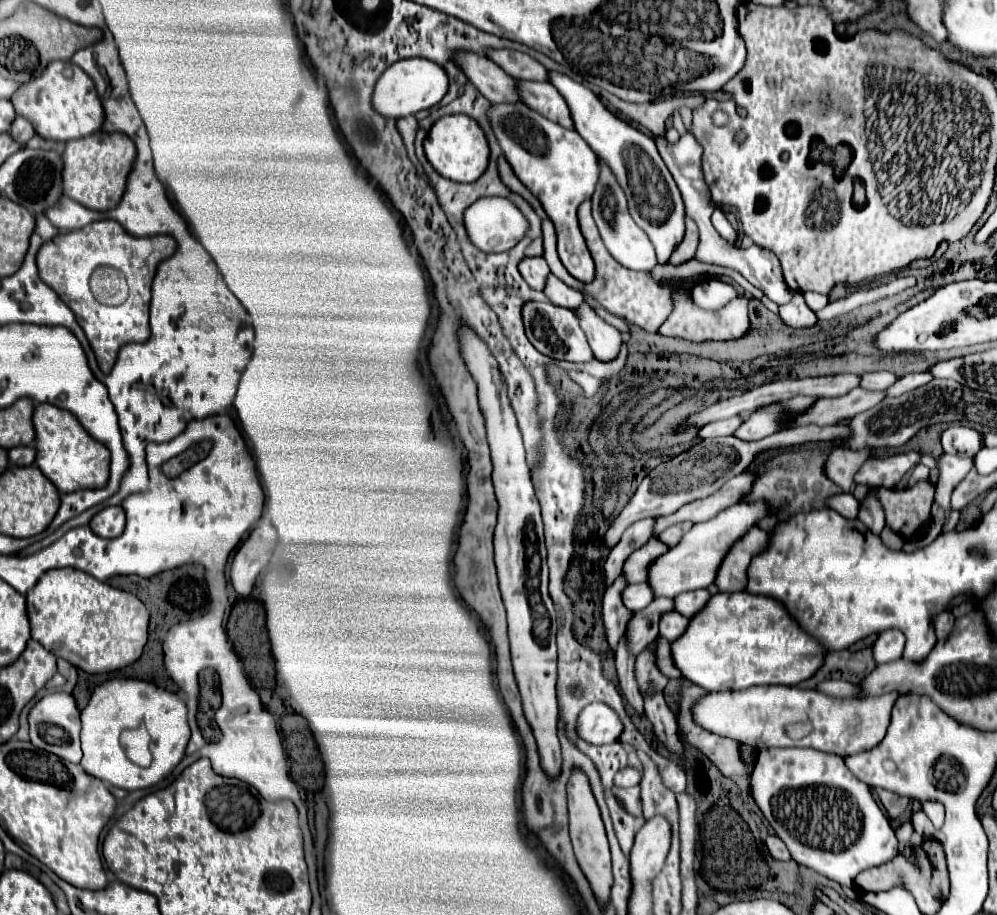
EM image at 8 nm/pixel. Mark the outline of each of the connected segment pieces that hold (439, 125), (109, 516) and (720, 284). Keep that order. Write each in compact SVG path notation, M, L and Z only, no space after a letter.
M455 114L455 116L443 116L439 118L427 132L427 138L423 140L425 156L431 162L431 166L443 176L453 182L475 182L483 170L487 168L489 158L489 146L485 140L485 134L475 124L475 120Z
M107 506L91 518L89 526L101 538L115 538L125 530L125 512L121 506Z
M703 280L697 286L693 286L693 302L709 310L717 310L735 296L737 292L733 290L733 286L723 280Z

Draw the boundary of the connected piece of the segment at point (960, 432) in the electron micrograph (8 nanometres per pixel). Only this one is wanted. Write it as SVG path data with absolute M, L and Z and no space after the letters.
M949 426L943 432L941 442L943 442L943 450L947 454L975 456L975 452L979 452L981 434L973 428L965 428L965 426Z

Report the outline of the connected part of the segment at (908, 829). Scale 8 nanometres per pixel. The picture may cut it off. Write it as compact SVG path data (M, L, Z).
M909 819L902 823L899 828L895 830L895 835L899 843L909 842L914 832L912 821Z

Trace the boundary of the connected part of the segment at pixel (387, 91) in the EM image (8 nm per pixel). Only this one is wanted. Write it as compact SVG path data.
M409 58L409 60L399 60L391 64L381 74L381 78L375 84L371 104L377 114L397 120L439 104L445 92L447 92L447 74L441 66L425 58Z

